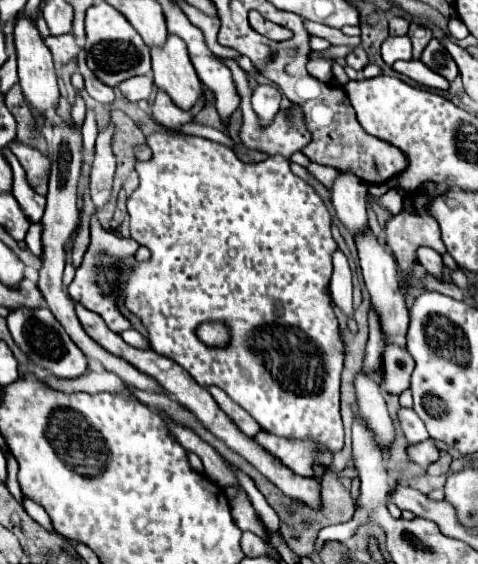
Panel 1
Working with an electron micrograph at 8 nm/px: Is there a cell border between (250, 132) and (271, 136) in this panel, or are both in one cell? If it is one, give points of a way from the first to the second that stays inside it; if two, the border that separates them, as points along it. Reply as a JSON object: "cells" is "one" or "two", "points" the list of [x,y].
{"cells":"one","points":[[262,133]]}

